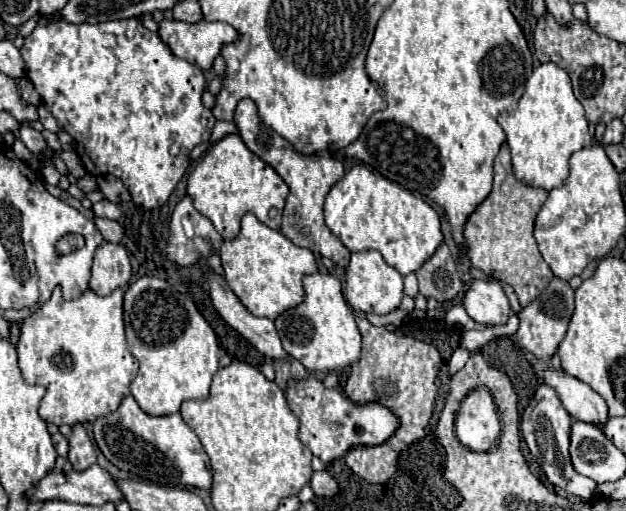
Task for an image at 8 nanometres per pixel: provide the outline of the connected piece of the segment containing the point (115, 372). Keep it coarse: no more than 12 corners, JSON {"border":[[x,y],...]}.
{"border":[[123,290],[51,300],[19,368],[57,426],[115,412],[139,370]]}

